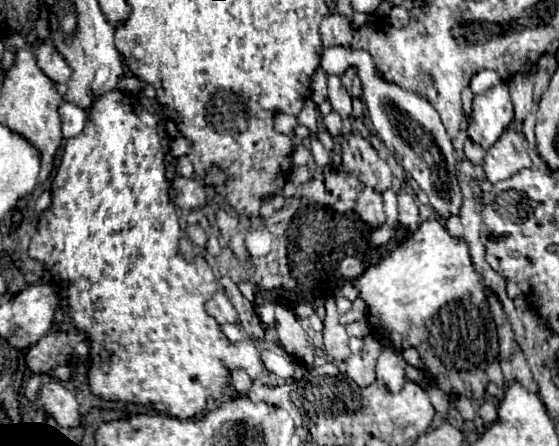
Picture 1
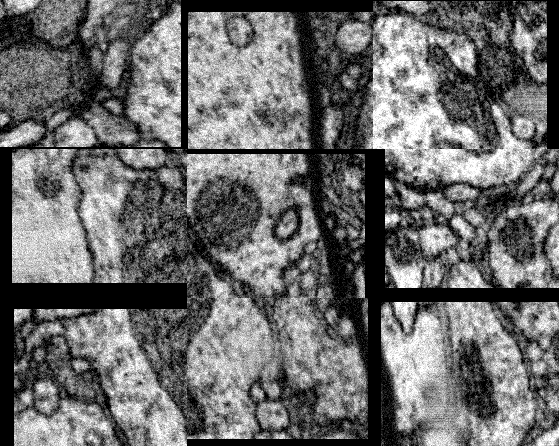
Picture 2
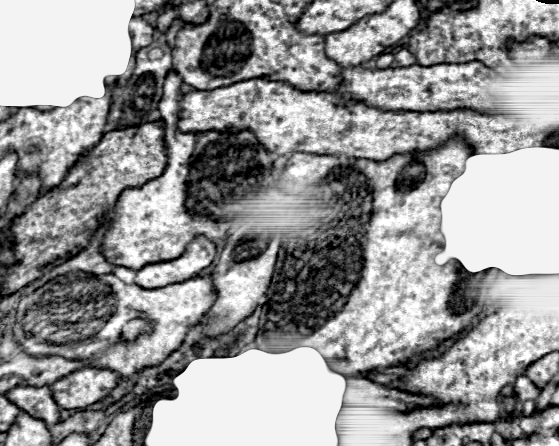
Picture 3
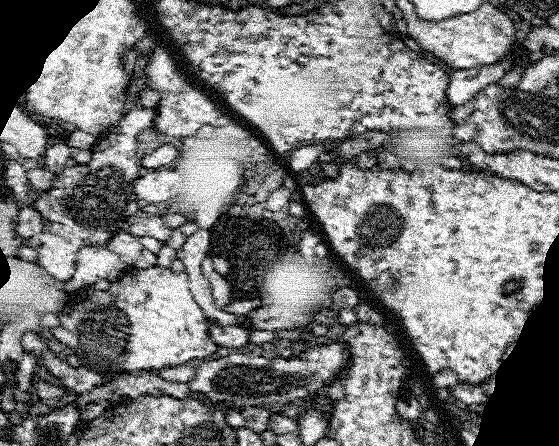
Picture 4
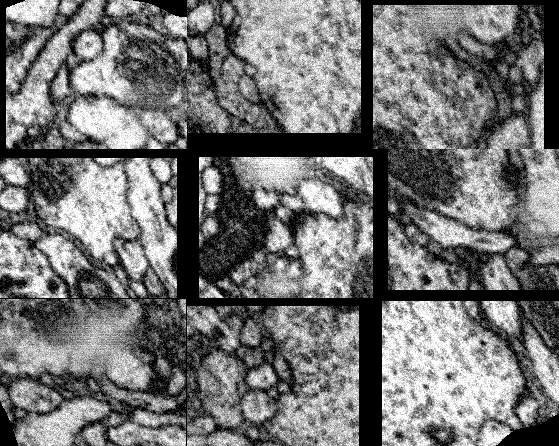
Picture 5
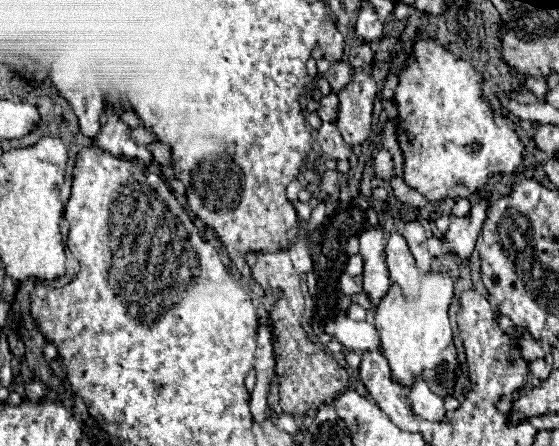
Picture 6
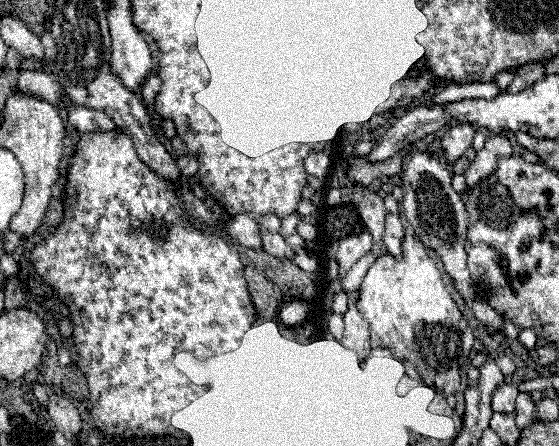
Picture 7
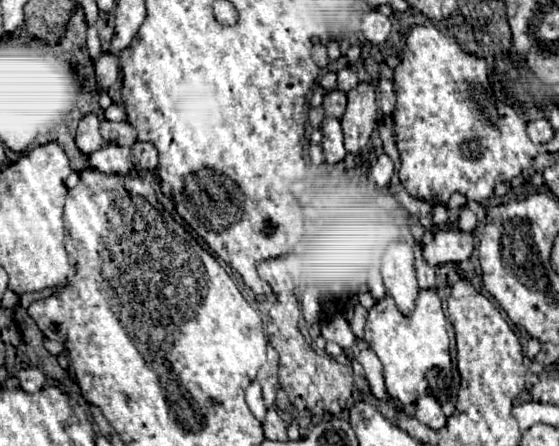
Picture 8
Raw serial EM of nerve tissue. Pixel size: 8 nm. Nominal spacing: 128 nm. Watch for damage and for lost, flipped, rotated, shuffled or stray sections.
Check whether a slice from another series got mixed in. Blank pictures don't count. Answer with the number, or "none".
3

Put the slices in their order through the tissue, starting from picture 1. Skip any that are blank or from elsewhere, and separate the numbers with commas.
1, 4, 7, 5, 6, 8, 2

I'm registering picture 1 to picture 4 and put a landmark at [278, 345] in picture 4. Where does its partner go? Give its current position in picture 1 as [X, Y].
[405, 179]

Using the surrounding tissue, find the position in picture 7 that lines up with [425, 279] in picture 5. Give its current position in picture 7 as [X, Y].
[197, 117]

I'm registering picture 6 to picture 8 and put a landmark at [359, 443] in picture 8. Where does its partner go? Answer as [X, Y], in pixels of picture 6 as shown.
[356, 437]

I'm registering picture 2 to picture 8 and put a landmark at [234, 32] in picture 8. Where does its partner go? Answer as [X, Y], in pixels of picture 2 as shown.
[252, 52]

